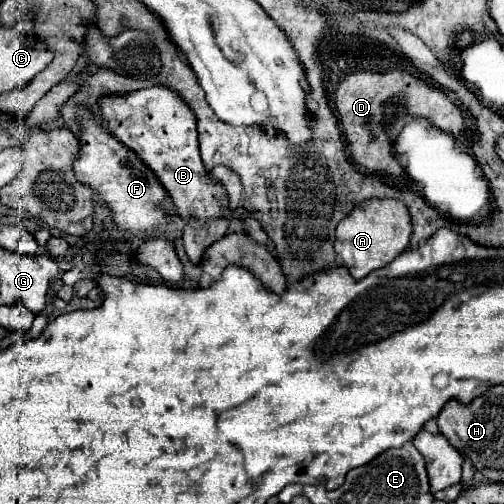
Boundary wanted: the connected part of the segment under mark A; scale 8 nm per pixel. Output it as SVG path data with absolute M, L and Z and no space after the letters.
M368 200L356 206L356 210L338 224L334 252L342 260L342 266L356 278L366 278L372 270L388 266L400 256L410 242L412 226L408 208L398 200Z

